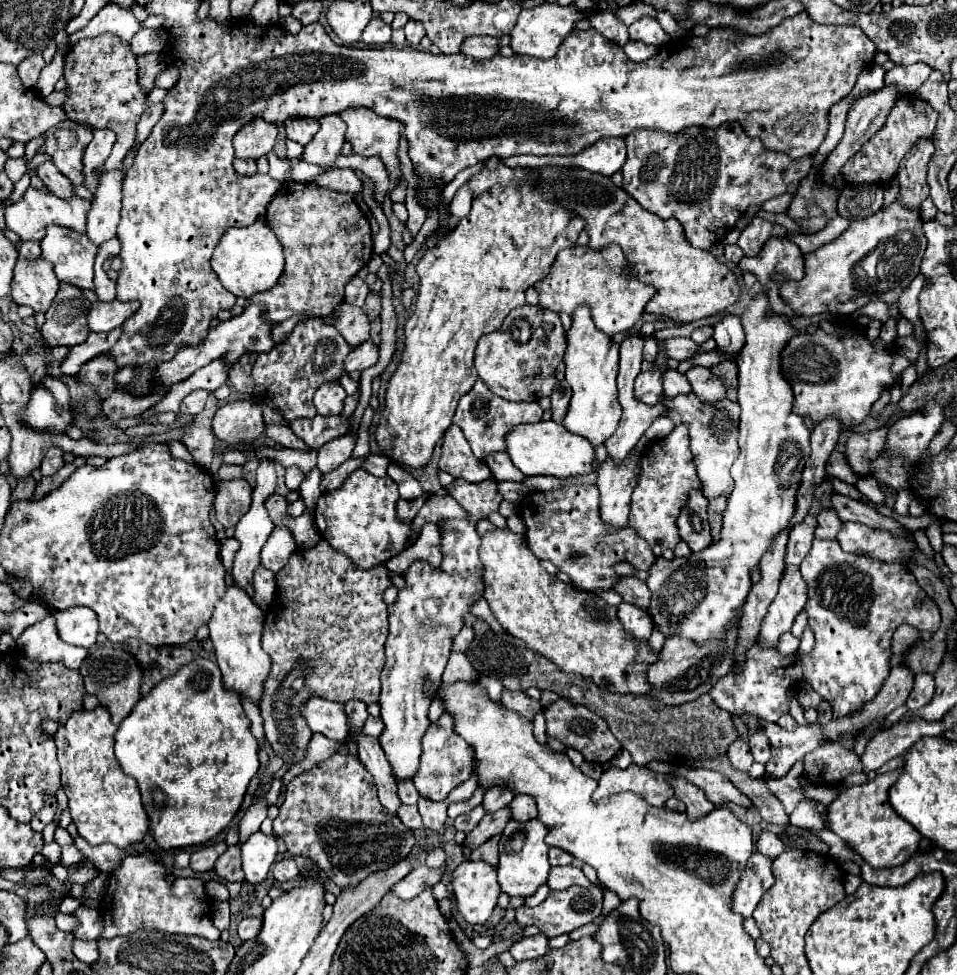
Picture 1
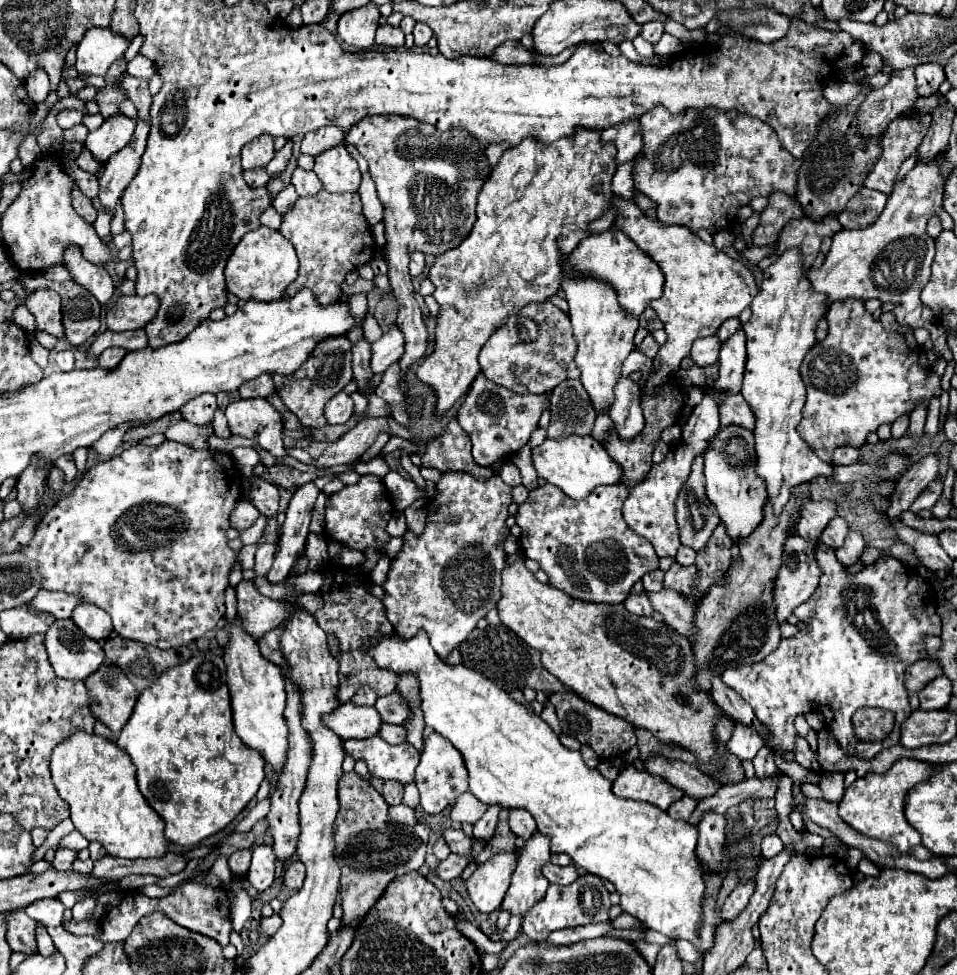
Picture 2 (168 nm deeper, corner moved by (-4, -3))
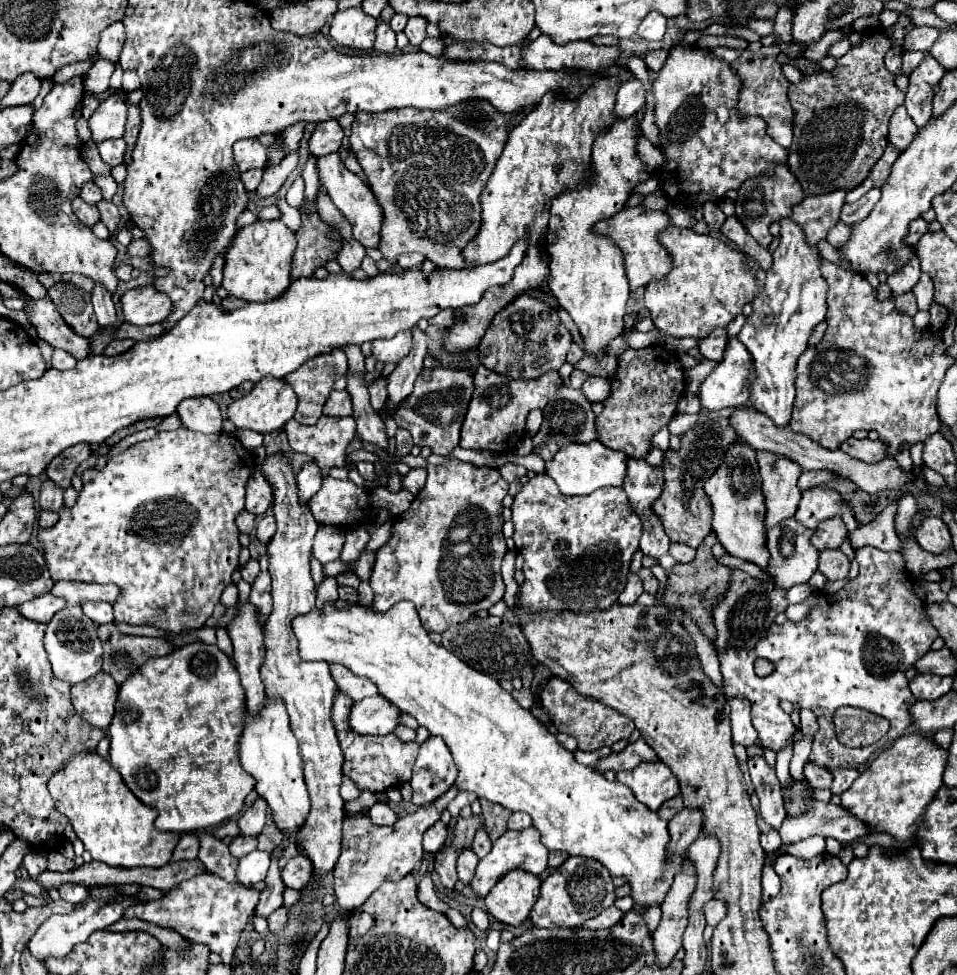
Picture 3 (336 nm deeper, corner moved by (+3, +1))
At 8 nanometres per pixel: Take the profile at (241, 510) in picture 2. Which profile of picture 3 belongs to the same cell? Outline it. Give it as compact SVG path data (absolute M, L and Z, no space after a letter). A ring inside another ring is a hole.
M241 512L235 522L243 534L251 534L251 530L255 528L255 516L251 516L251 512Z

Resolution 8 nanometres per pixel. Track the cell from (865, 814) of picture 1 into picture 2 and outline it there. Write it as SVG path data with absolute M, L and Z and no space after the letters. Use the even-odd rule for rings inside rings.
M898 760L886 774L868 774L864 778L856 778L856 782L846 790L844 798L838 804L840 818L864 836L882 840L898 848L902 854L910 852L914 846L920 844L920 836L914 828L910 828L910 824L904 818L904 796L912 786L924 782L930 776L930 772L932 766L928 762Z

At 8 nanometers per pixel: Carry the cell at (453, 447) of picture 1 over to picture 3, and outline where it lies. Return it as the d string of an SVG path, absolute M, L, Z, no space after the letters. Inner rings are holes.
M449 368L423 370L415 380L413 394L407 396L407 400L403 400L395 412L397 426L409 430L417 446L429 446L433 454L447 456L453 452L453 448L459 446L459 432L473 390L475 384L473 374L469 370L449 370Z

